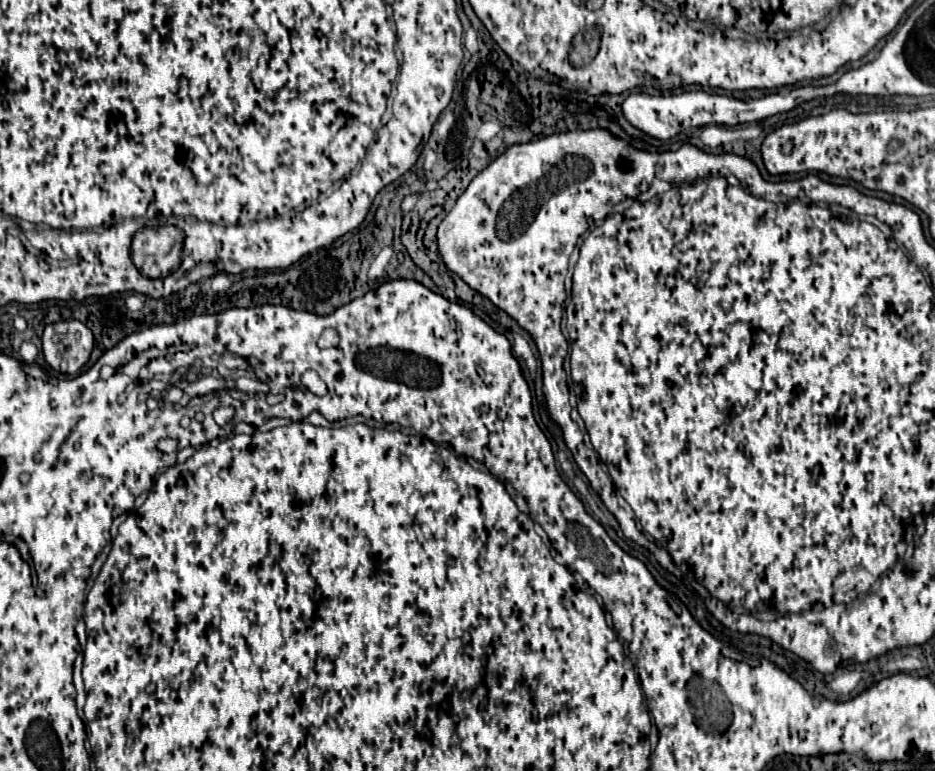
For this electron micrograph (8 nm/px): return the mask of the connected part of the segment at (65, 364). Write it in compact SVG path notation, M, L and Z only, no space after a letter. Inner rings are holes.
M61 321L45 327L43 355L59 373L75 375L89 359L93 349L93 333L81 321ZM63 333L63 341L55 343L53 335Z

